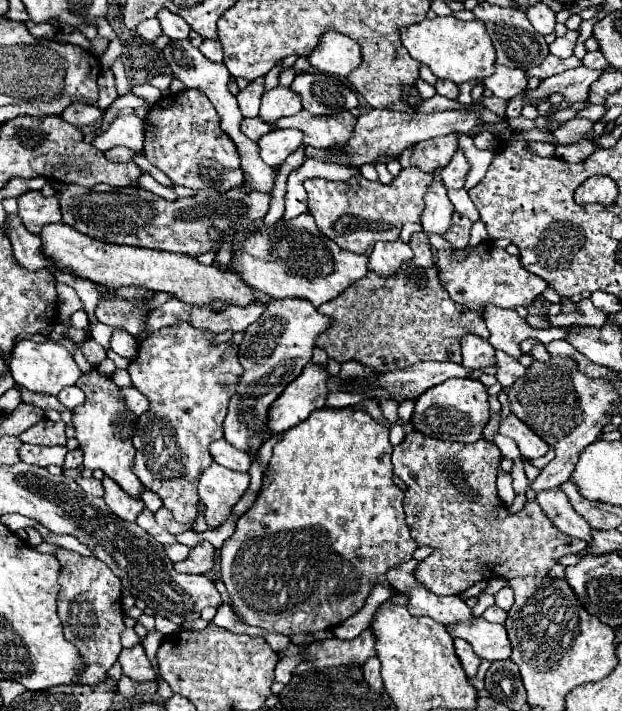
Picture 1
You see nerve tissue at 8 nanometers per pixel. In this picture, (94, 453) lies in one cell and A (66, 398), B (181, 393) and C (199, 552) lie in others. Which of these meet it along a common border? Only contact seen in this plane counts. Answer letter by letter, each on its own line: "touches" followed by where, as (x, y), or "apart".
A: touches (84, 396)
B: touches (135, 454)
C: apart

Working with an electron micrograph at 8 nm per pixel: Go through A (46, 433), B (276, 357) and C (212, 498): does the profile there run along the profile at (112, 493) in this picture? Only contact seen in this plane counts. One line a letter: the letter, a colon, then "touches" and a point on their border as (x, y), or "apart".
A: apart
B: apart
C: apart

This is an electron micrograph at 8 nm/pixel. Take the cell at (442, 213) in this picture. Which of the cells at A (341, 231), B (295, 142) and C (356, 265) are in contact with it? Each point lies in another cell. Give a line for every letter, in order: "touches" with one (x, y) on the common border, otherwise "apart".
A: touches (423, 198)
B: apart
C: apart

